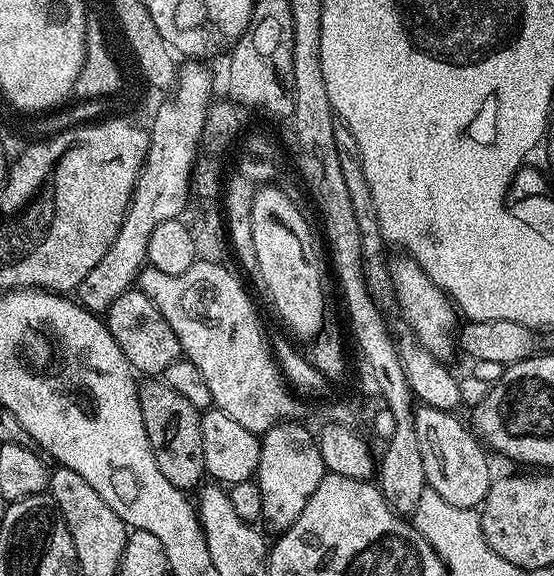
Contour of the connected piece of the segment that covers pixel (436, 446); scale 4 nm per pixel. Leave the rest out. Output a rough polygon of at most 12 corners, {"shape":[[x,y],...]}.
{"shape":[[420,405],[427,486],[479,508],[494,478],[452,411]]}

